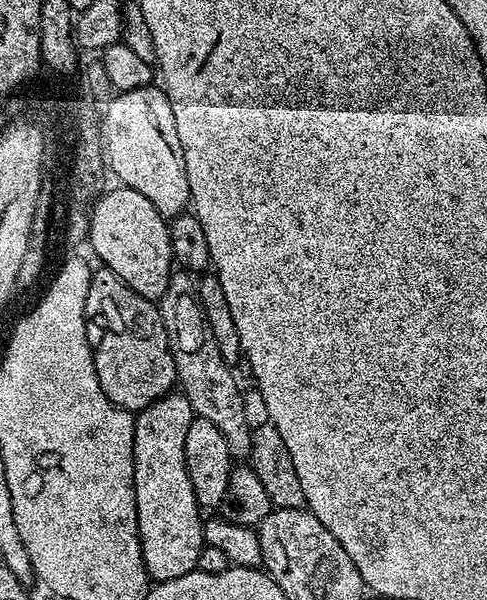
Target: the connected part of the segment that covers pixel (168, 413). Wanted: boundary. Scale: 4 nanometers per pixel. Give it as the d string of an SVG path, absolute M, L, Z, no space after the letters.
M173 391L168 393L162 399L150 403L150 407L140 410L135 414L136 422L134 423L134 499L136 500L136 518L138 519L138 535L140 536L140 546L142 547L142 559L148 572L149 578L153 582L159 583L178 579L182 575L193 572L198 563L198 555L202 555L204 550L204 522L202 510L198 499L194 495L194 487L190 487L190 475L186 471L186 431L190 431L190 423L194 414L190 407L190 399L186 399L183 392Z

